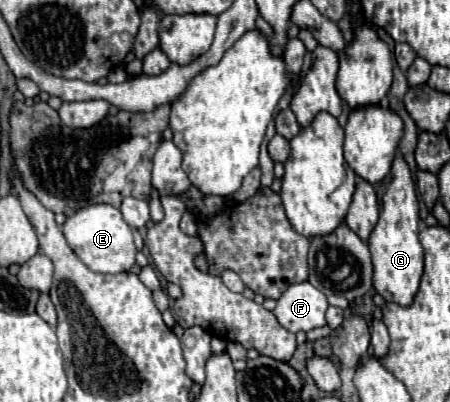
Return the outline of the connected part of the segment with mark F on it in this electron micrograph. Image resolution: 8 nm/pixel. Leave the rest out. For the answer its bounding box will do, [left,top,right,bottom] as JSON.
[273,281,327,333]

